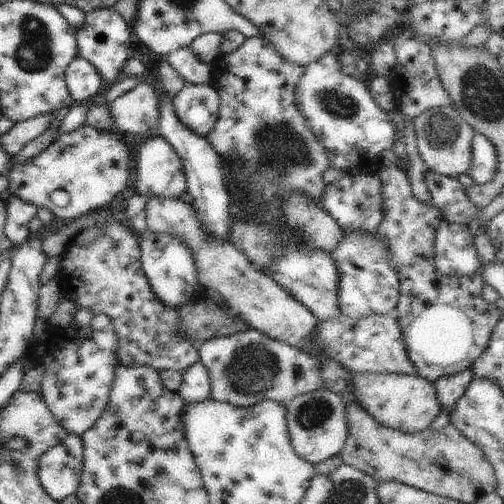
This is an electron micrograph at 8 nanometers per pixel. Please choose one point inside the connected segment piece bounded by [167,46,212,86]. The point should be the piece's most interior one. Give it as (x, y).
(184, 61)

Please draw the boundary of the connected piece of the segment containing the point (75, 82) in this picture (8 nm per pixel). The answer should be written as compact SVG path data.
M74 58L65 70L66 84L75 103L91 101L97 98L104 85L98 70L85 58Z

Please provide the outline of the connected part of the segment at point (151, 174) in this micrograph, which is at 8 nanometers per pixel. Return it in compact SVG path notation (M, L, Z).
M162 136L148 138L138 150L136 192L148 198L178 200L188 192L184 165Z

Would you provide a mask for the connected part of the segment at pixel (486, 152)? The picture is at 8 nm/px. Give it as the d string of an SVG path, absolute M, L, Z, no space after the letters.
M475 133L472 140L472 160L468 175L476 184L486 184L498 170L496 148L486 136Z

